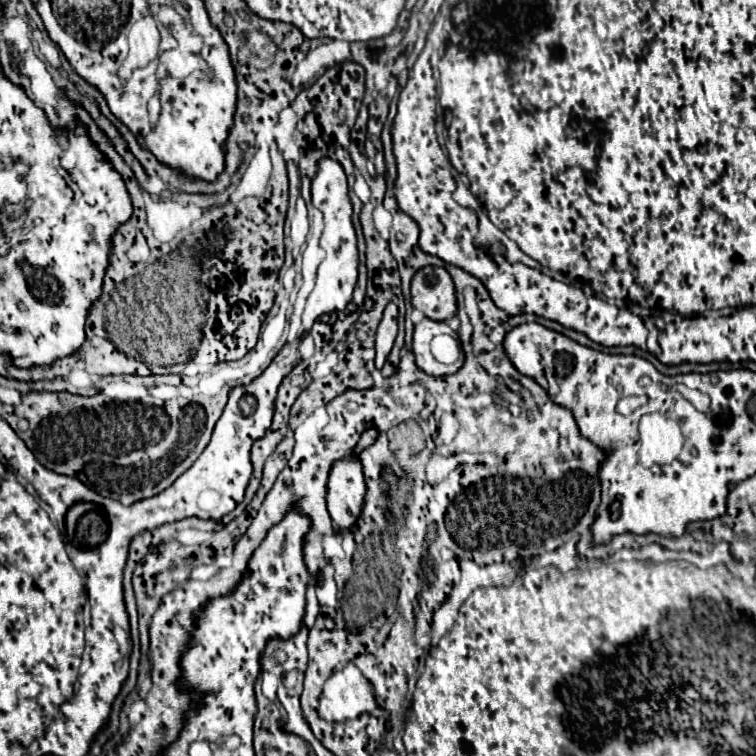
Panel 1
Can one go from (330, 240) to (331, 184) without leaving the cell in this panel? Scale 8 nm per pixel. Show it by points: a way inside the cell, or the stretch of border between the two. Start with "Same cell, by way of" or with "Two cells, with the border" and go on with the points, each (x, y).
Same cell, by way of (330, 209)

